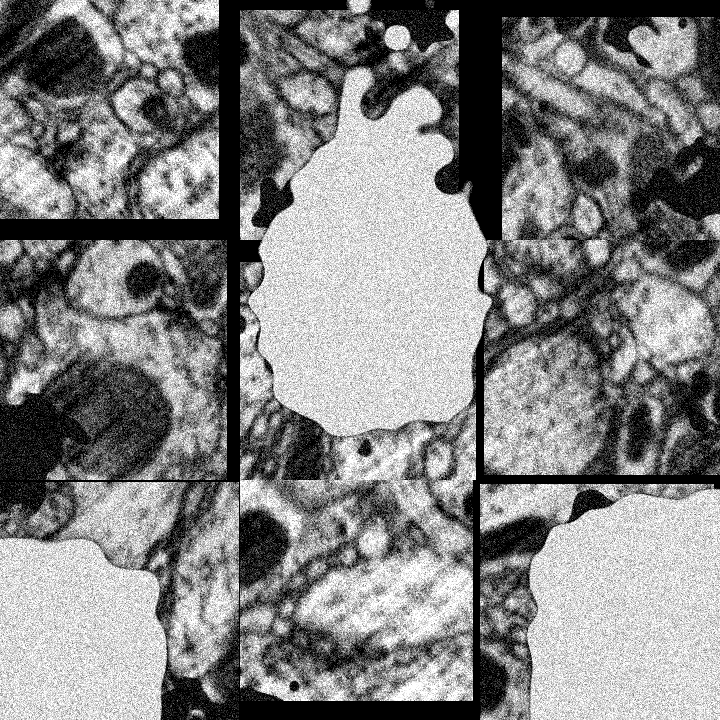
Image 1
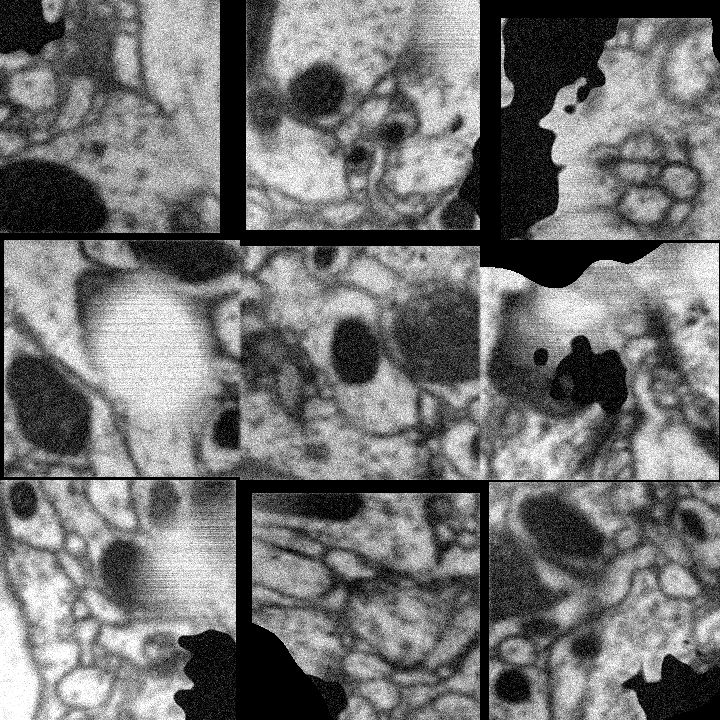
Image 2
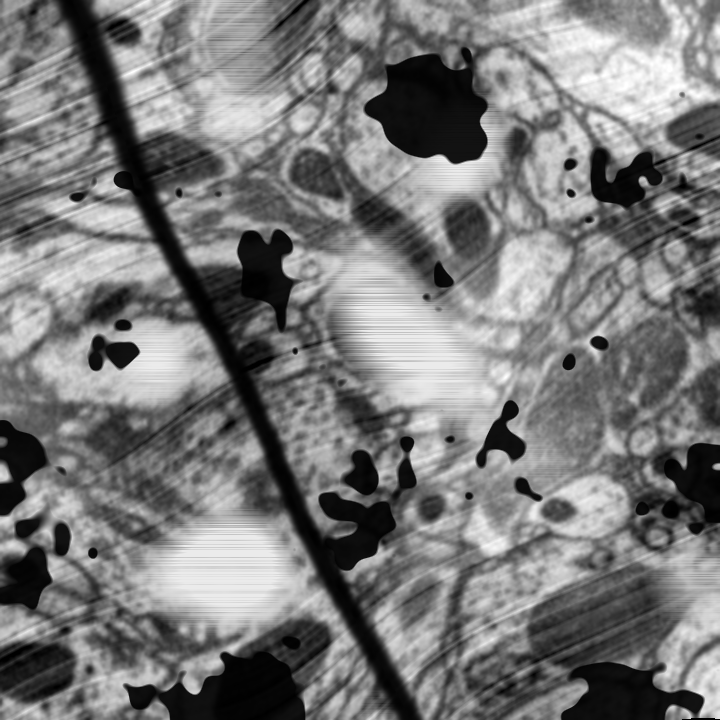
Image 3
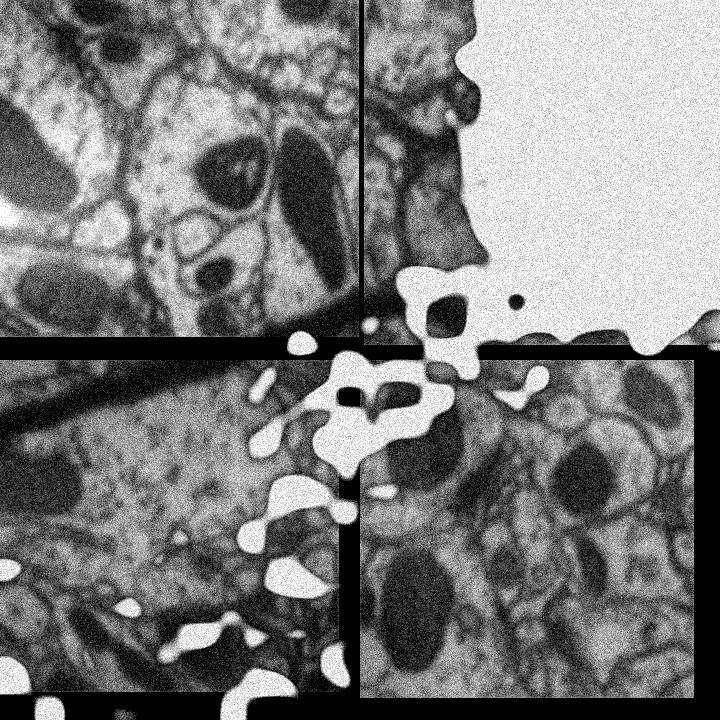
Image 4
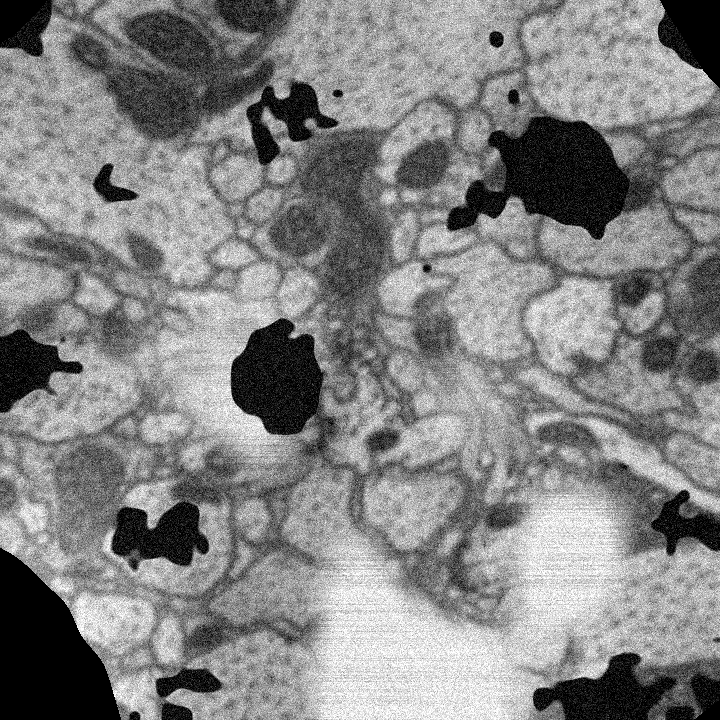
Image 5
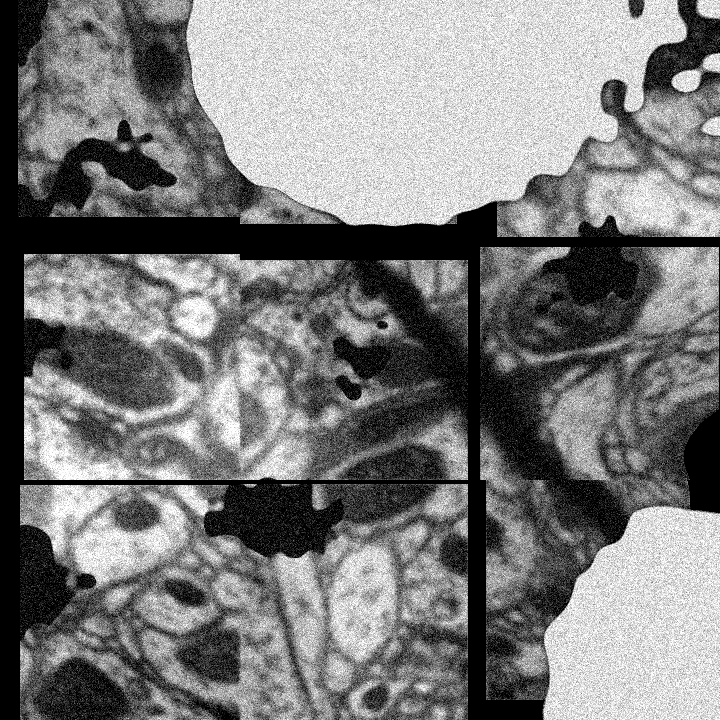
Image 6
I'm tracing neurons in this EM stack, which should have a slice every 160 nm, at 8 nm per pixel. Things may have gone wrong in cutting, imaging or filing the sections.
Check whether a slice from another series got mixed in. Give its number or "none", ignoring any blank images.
5

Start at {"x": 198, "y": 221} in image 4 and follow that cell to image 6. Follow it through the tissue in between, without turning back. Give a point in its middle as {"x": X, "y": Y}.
{"x": 452, "y": 276}

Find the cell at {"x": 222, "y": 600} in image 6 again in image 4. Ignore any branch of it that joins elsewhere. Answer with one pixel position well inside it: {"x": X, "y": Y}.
{"x": 565, "y": 412}

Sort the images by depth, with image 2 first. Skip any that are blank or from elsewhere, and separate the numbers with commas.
2, 3, 1, 6, 4

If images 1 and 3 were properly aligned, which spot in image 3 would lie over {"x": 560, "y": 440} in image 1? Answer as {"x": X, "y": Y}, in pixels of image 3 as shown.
{"x": 405, "y": 185}

